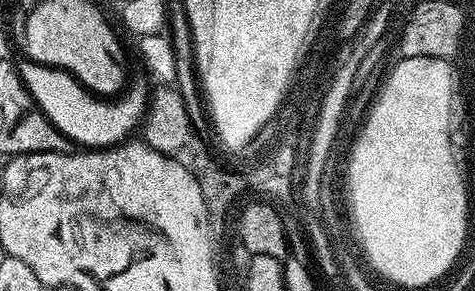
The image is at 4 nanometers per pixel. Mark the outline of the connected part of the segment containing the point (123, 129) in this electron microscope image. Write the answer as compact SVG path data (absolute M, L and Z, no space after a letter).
M25 59L25 62L18 64L18 73L23 79L28 91L32 94L34 101L41 109L50 122L62 134L80 146L94 148L110 148L116 144L124 142L132 133L136 126L144 120L145 112L149 107L149 97L153 87L150 78L141 71L128 76L125 88L117 96L110 99L102 99L96 94L91 94L72 74L65 70L58 69L56 66L40 65L31 59Z

